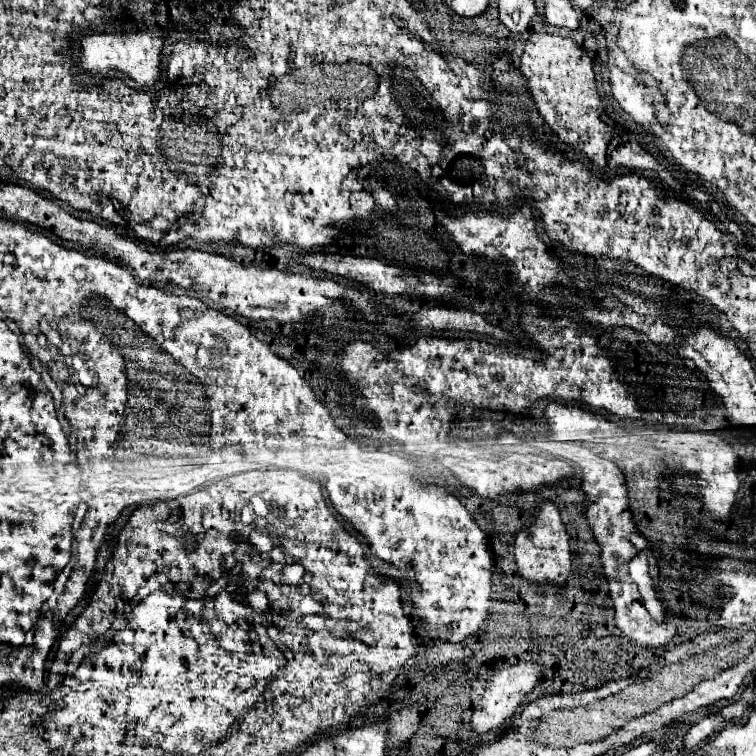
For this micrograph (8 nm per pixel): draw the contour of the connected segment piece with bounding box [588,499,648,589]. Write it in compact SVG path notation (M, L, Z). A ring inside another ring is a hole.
M614 499L614 501L608 501L608 503L600 501L600 507L588 507L588 511L590 511L590 525L592 525L592 531L594 531L594 539L600 547L600 561L602 561L602 567L604 567L604 575L608 579L618 577L618 583L610 583L610 589L612 589L612 585L614 587L616 585L632 585L634 581L628 575L628 561L640 549L646 549L648 545L646 545L646 539L638 537L630 509L622 511L622 507L618 507L618 499Z

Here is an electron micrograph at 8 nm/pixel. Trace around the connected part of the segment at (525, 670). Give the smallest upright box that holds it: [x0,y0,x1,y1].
[470,661,542,737]

